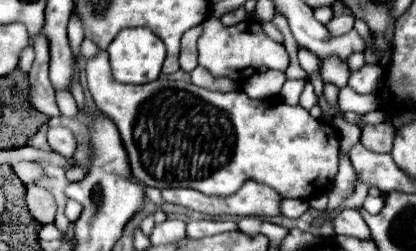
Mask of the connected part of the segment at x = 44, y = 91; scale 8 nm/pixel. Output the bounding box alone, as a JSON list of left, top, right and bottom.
[28,32,60,116]

